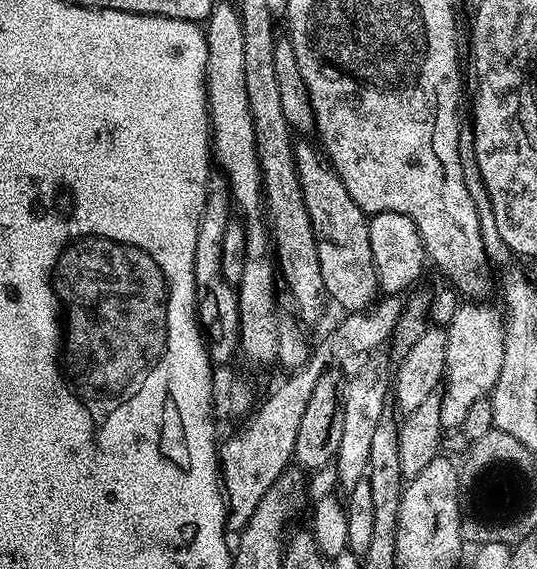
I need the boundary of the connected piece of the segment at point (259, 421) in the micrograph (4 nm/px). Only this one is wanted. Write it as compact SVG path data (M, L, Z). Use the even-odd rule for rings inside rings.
M386 295L360 313L346 313L343 321L319 345L313 346L309 361L301 369L286 375L267 395L266 402L249 414L250 422L246 427L219 444L218 467L220 488L226 498L227 530L241 531L245 528L264 493L274 487L281 473L292 465L300 419L304 419L304 410L308 408L308 399L312 399L312 387L316 387L318 376L328 369L350 365L365 353L380 345L385 346L394 333L396 319L400 319L403 304L401 296Z

